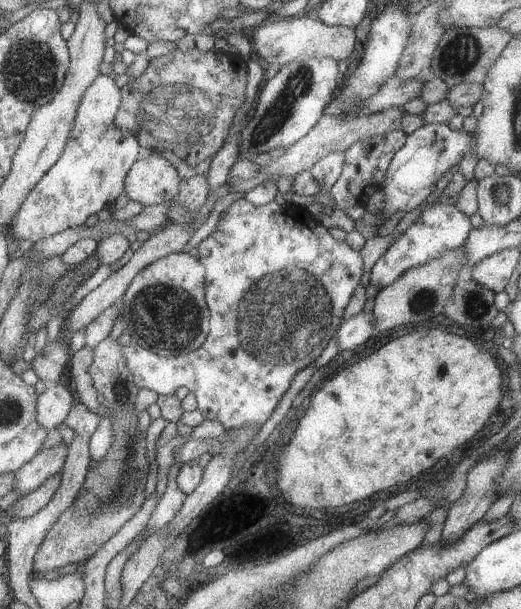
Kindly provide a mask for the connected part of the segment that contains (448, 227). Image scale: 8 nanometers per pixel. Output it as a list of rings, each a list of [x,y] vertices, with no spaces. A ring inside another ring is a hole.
[[[435,202],[428,204],[421,212],[421,216],[413,226],[409,226],[403,234],[398,235],[394,242],[387,248],[383,256],[375,262],[371,270],[370,282],[379,290],[388,287],[389,284],[399,279],[410,268],[421,266],[429,260],[439,258],[448,250],[464,246],[473,229],[471,217],[461,212],[457,205],[449,206]]]

